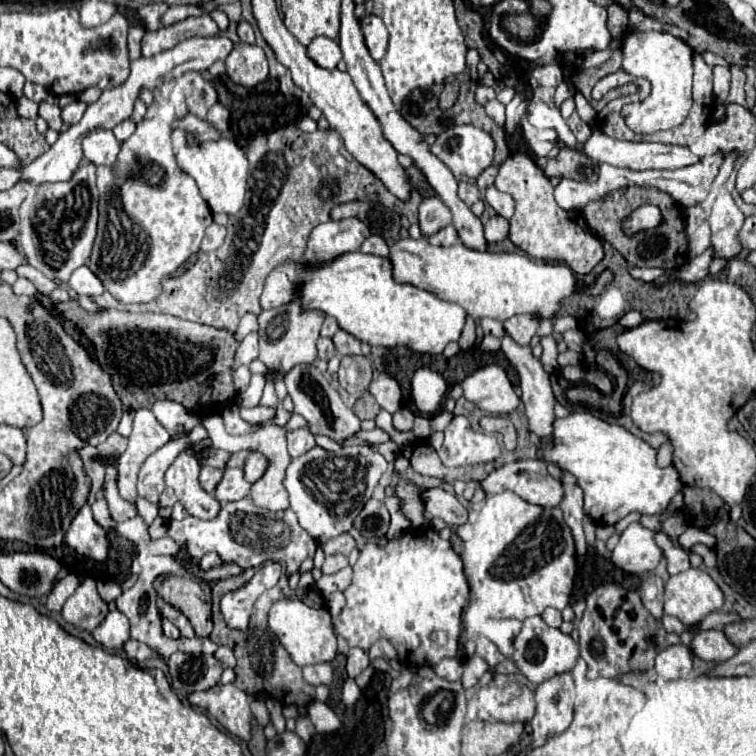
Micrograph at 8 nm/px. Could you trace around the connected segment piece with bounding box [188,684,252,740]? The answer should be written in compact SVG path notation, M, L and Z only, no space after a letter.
M216 684L214 688L204 692L192 692L188 700L192 706L200 706L210 716L214 716L218 724L232 736L250 740L252 714L248 706L248 694L236 684Z

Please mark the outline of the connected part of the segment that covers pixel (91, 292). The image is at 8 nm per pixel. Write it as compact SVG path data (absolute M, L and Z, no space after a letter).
M80 266L78 270L74 270L68 280L68 286L76 290L80 296L90 296L90 298L100 296L104 292L102 282L94 276L94 272L88 266Z

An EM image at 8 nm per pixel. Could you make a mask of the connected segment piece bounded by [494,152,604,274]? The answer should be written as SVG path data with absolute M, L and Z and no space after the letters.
M516 152L508 156L508 160L500 166L494 186L514 198L516 212L510 220L510 240L526 254L530 254L530 258L564 262L576 274L588 274L602 260L602 240L590 232L582 212L564 212L556 204L550 180L528 154Z

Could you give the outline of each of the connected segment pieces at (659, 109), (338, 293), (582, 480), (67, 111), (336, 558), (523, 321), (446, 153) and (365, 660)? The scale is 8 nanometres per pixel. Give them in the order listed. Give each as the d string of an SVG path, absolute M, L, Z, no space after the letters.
M630 32L622 44L624 60L622 68L632 76L648 78L652 92L638 104L622 108L626 126L636 134L654 134L660 130L672 130L680 126L692 106L692 48L680 38L666 32Z
M362 252L342 254L336 260L316 268L304 268L294 262L284 264L272 270L266 278L260 306L264 310L278 308L300 292L304 308L322 310L324 314L336 318L342 330L370 346L394 348L402 344L414 352L442 354L450 342L458 342L468 314L458 304L444 302L428 290L396 282L392 270L394 264L388 256L372 256Z
M576 412L562 420L556 418L554 446L552 448L542 446L542 458L546 462L558 464L562 470L570 470L578 478L578 484L584 490L584 512L592 516L596 524L616 524L630 512L640 512L642 516L652 516L656 512L662 514L672 504L674 496L684 490L684 482L680 480L676 468L674 466L660 468L656 464L656 450L648 442L634 436L626 428L618 424L608 424L596 416L590 416L588 412Z
M74 100L72 104L68 104L68 106L62 108L62 120L68 122L68 124L76 124L76 122L82 118L82 114L84 114L86 108L88 108L86 102L82 102L82 100Z
M332 554L324 560L324 566L322 566L322 574L334 574L338 570L342 570L344 566L348 566L348 558L344 554Z
M512 316L510 320L504 322L504 330L516 344L530 344L532 336L538 330L538 318L536 316Z
M470 124L452 126L436 136L432 154L438 156L454 176L474 180L494 158L494 138Z
M350 648L348 652L348 664L346 664L346 670L348 670L348 676L350 678L356 678L360 672L364 672L370 664L370 658L368 658L368 652L362 650L362 648Z

